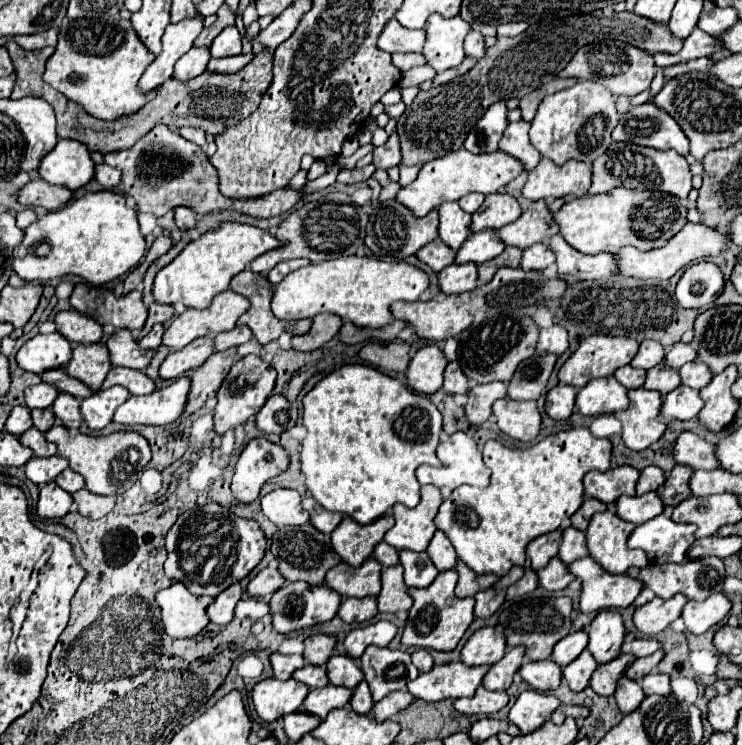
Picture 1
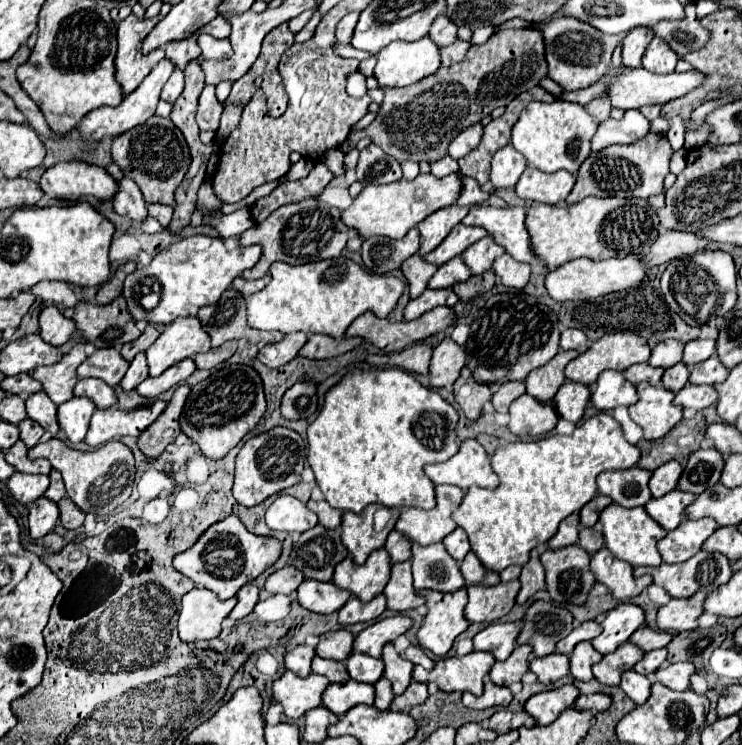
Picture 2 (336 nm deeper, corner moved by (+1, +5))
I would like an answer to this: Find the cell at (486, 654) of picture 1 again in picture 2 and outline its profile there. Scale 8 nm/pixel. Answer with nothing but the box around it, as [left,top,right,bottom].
[473,620,521,660]

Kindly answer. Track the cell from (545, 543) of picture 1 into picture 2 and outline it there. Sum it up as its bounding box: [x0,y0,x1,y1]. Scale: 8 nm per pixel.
[547,514,579,550]

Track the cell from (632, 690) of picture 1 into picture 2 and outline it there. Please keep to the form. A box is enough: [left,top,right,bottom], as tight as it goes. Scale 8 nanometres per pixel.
[621,670,651,706]

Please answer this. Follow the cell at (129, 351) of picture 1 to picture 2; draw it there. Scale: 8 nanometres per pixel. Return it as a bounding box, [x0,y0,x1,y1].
[77,348,129,386]

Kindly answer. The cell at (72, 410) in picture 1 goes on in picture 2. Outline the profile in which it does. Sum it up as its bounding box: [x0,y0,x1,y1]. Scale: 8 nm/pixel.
[27,390,59,436]

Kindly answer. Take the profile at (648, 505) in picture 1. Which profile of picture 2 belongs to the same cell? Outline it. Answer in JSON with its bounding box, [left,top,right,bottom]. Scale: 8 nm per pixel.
[645,490,697,530]

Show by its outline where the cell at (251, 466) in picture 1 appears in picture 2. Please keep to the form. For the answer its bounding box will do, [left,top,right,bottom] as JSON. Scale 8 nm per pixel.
[233,426,305,506]

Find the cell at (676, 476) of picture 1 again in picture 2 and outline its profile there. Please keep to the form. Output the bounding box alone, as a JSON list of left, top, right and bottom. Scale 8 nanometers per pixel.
[677,448,723,494]

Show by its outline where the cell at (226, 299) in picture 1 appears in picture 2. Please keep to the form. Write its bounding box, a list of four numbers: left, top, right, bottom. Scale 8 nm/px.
[147,316,211,376]

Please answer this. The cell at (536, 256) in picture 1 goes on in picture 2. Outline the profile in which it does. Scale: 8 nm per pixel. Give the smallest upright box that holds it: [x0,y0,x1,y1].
[493,254,531,290]

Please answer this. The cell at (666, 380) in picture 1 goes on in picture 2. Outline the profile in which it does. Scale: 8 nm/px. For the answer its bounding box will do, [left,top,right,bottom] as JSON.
[661,362,689,392]

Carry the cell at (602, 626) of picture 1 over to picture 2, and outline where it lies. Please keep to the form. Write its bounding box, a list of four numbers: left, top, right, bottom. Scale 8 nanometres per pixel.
[591,602,645,654]

